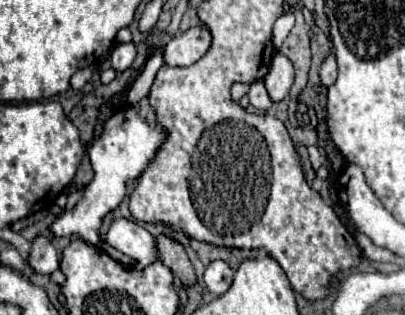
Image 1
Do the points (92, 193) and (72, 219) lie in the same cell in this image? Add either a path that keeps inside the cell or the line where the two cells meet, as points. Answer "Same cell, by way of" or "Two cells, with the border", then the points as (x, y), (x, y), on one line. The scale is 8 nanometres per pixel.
Same cell, by way of (74, 220)

